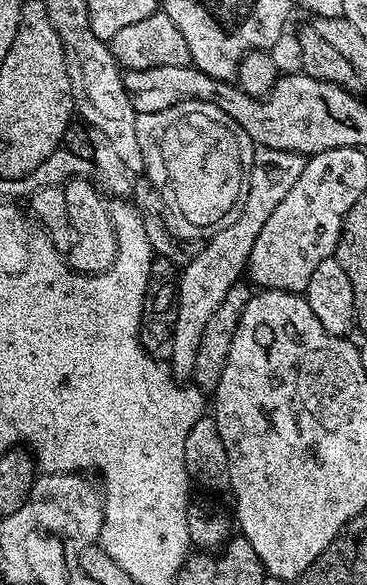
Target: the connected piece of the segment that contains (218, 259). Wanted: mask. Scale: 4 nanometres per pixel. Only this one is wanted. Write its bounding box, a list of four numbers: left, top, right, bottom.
[168,146,307,379]

